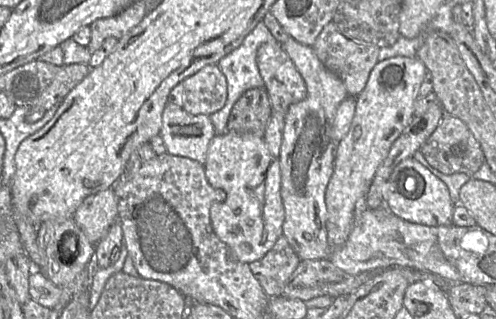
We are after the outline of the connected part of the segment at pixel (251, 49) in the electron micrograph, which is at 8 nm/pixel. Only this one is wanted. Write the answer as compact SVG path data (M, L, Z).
M261 21L244 38L241 45L219 60L220 68L227 80L227 101L222 109L210 115L216 135L227 132L227 122L231 109L239 97L249 89L263 88L256 54L263 43L277 42Z

